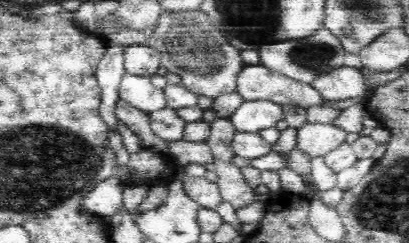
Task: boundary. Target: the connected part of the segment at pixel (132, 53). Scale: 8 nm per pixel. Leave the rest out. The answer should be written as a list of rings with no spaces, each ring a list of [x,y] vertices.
[[[147,43],[124,46],[124,68],[131,75],[150,76],[157,73],[162,65],[162,57]]]

